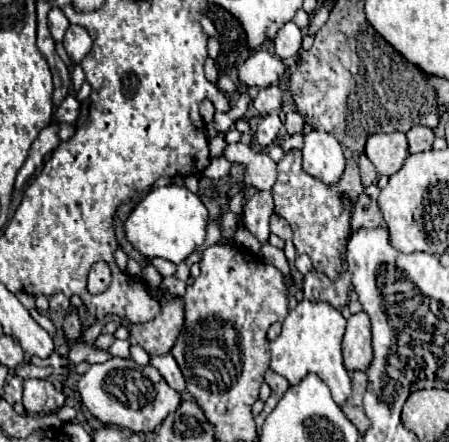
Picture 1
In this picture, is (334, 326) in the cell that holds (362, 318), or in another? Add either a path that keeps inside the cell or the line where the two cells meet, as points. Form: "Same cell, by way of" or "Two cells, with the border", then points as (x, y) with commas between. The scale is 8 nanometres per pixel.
Two cells, with the border (347, 320), (346, 333), (343, 337), (341, 349), (344, 368), (349, 372), (349, 375), (351, 375)

